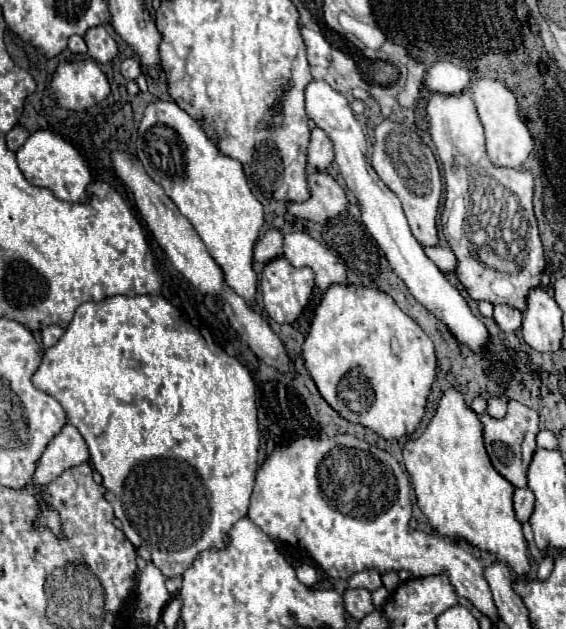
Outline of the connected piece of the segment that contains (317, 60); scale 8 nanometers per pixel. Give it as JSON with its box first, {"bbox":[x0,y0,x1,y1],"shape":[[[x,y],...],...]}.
{"bbox":[300,26,332,68],"shape":[[[302,26],[300,32],[302,32],[304,44],[306,44],[310,66],[322,66],[322,68],[326,68],[330,64],[330,52],[332,52],[332,48],[326,42],[326,38],[322,36],[322,32],[306,28],[306,26]]]}

